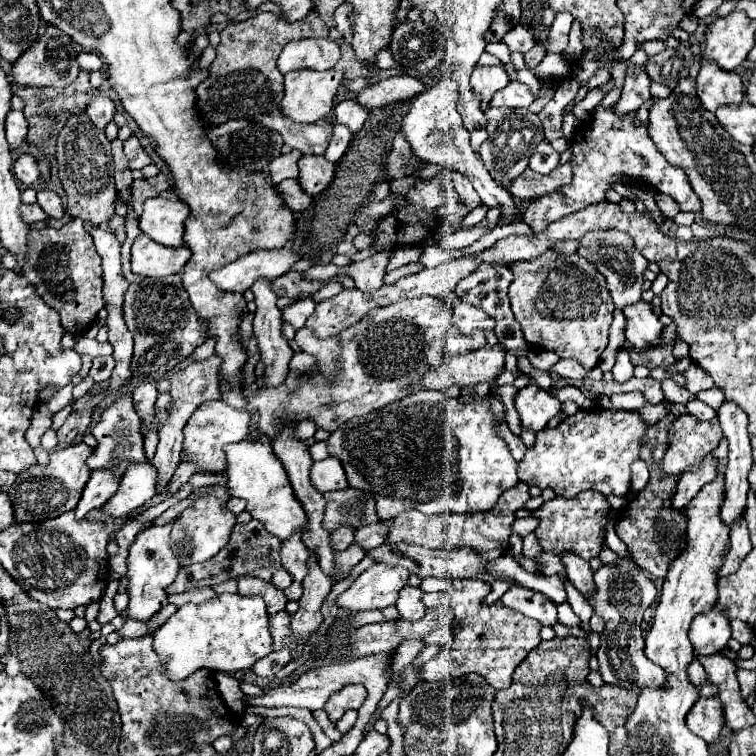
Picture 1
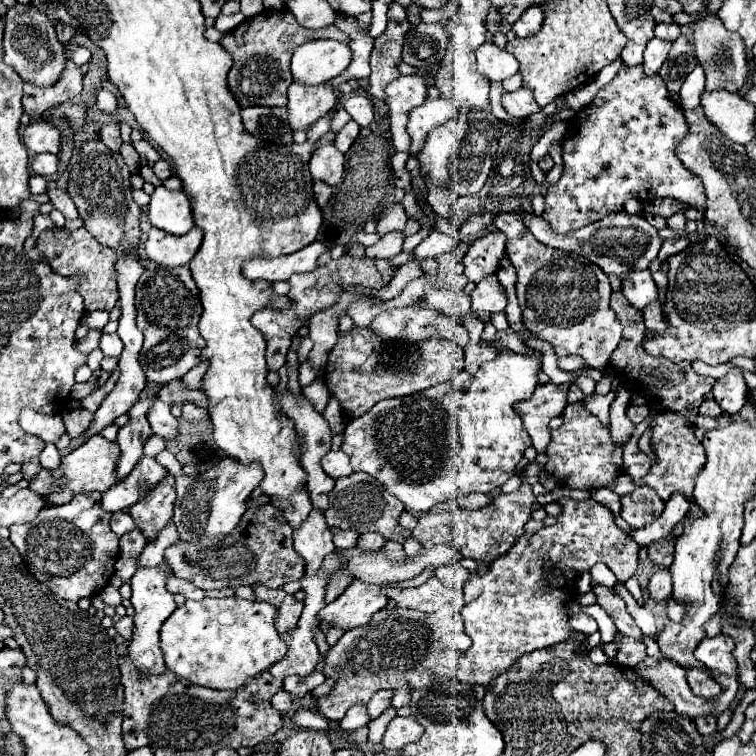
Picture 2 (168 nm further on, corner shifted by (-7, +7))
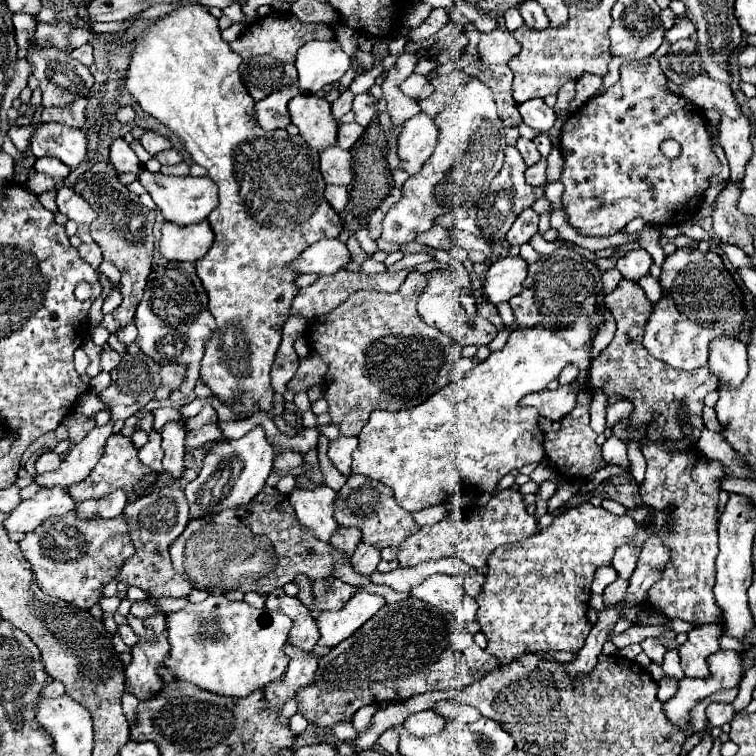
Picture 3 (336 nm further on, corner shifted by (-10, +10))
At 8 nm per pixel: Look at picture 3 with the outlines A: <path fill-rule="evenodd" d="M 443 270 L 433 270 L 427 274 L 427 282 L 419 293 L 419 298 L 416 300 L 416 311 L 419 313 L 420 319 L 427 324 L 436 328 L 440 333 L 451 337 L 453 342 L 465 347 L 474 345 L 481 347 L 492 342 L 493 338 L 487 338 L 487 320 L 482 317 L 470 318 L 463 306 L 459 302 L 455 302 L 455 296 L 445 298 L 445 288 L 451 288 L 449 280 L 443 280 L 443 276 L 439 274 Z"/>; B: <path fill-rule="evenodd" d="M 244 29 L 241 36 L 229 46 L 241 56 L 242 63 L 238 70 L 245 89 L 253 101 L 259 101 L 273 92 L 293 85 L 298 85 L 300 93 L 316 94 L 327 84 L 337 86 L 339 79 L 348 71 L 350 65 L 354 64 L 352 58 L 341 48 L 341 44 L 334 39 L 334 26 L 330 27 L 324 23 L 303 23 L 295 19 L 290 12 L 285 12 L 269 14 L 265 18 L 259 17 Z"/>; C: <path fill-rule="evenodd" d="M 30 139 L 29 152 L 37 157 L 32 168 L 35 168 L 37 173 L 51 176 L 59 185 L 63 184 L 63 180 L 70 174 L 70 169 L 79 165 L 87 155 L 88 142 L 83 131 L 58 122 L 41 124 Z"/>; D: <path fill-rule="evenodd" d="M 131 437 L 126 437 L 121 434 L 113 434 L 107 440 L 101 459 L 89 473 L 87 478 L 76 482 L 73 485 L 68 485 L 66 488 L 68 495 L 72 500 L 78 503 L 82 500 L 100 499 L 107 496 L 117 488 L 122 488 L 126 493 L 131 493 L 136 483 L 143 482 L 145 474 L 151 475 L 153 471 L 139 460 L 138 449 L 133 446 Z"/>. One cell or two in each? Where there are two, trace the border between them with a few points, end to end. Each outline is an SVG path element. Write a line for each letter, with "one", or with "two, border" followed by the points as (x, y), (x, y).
A: one
B: two, border (333, 39), (318, 38), (307, 41), (296, 52), (294, 66), (298, 84)
C: two, border (37, 158), (53, 156), (60, 159), (70, 168)
D: one

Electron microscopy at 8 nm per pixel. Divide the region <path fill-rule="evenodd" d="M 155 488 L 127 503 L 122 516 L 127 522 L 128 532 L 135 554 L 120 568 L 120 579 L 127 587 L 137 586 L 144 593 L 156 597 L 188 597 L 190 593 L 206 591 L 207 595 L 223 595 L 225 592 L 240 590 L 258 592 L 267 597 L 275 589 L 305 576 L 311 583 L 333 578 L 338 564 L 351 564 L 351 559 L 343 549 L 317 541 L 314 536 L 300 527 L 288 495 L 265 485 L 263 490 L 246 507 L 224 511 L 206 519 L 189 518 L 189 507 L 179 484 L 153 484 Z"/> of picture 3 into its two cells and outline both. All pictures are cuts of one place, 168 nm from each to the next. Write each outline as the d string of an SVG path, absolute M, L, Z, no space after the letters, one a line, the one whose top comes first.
M153 484L155 488L127 503L122 516L127 522L128 532L135 554L128 558L120 568L120 579L126 582L127 587L137 586L144 593L156 597L188 597L195 592L191 581L177 573L171 561L168 548L171 543L183 534L189 518L189 507L179 484L167 486L167 484Z
M265 485L263 490L246 507L224 511L206 519L195 519L187 523L183 534L171 543L168 552L178 574L186 577L194 586L195 592L206 591L207 595L223 595L225 592L240 590L258 592L267 597L275 589L305 576L311 583L333 578L338 564L351 564L351 559L343 549L317 541L314 536L300 527L288 495Z

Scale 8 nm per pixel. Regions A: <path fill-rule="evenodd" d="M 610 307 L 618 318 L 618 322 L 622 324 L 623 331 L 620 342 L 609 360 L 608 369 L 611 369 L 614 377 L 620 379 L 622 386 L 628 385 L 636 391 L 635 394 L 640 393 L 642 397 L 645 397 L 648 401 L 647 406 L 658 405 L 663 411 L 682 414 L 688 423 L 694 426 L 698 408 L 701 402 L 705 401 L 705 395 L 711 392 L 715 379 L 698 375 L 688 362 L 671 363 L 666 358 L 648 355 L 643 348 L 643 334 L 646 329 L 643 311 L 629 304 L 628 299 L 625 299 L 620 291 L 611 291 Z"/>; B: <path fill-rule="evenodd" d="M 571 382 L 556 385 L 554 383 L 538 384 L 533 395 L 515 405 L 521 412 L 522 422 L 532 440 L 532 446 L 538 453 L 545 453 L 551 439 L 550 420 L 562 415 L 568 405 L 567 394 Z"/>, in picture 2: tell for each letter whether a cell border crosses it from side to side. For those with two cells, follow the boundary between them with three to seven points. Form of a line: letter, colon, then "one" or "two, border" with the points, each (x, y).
A: one
B: one

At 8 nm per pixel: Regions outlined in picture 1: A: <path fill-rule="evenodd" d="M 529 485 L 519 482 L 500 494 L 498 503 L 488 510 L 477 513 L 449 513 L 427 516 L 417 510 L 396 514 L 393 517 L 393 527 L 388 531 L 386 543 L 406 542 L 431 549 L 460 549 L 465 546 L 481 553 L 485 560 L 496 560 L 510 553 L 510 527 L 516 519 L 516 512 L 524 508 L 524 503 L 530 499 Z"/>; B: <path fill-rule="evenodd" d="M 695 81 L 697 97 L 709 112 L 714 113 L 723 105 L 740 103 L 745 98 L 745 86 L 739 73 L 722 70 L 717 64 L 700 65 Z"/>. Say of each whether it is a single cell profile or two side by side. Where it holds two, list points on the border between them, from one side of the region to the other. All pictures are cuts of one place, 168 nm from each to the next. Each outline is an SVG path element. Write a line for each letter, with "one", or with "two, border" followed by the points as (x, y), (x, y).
A: one
B: one

